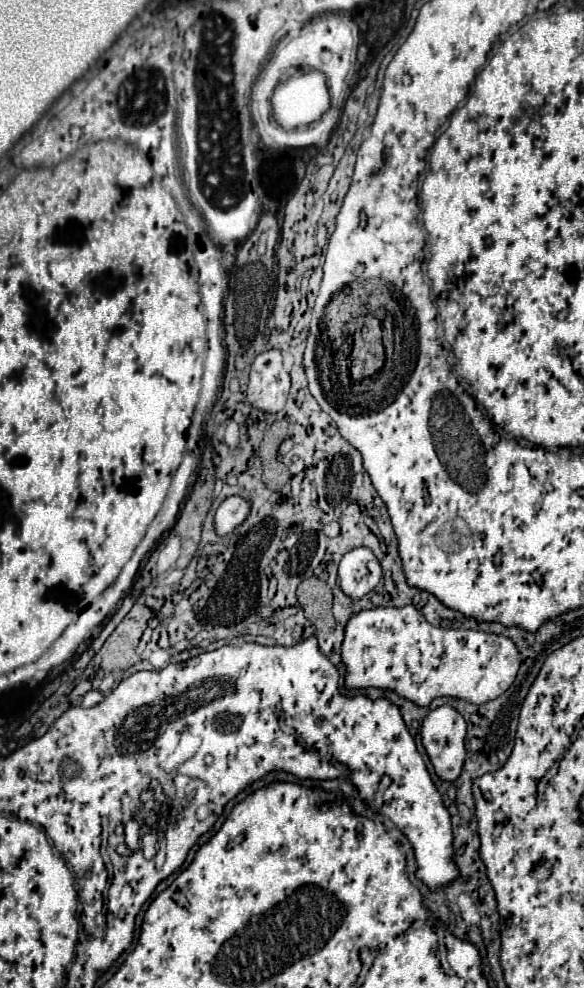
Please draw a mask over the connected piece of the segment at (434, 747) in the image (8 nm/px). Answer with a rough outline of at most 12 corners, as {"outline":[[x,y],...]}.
{"outline":[[451,706],[425,716],[421,740],[441,780],[467,757],[465,718]]}

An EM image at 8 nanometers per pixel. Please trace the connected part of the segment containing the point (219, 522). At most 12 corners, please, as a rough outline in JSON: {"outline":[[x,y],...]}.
{"outline":[[229,496],[215,512],[219,536],[231,534],[251,514],[251,502]]}

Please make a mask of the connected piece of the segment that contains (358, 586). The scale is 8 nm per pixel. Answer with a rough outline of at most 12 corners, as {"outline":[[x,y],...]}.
{"outline":[[365,548],[339,562],[339,586],[363,598],[381,580],[381,564]]}

